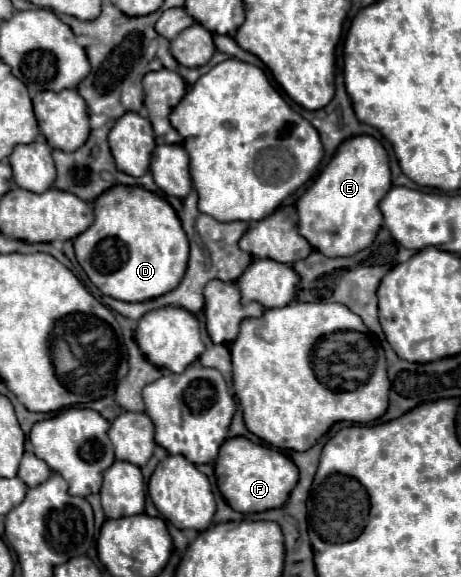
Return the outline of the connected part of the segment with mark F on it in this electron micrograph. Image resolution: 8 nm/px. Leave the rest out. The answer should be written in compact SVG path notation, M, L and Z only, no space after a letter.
M237 436L237 438L227 438L219 448L219 456L215 460L215 478L219 492L225 496L227 504L233 510L265 512L271 508L281 508L287 502L299 478L299 470L295 470L295 464L279 450Z

